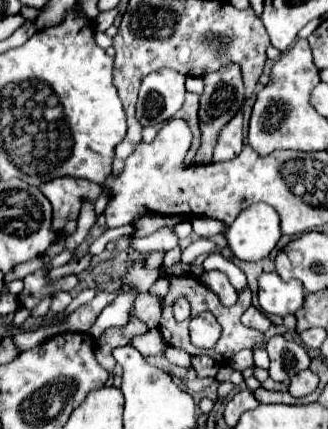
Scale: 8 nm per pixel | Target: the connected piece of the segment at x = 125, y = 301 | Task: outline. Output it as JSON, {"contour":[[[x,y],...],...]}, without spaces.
{"contour":[[[120,294],[112,306],[104,308],[98,316],[98,320],[94,322],[94,326],[88,330],[88,334],[92,338],[98,338],[110,326],[124,326],[128,322],[128,314],[132,310],[134,298],[136,298],[136,294]]]}

